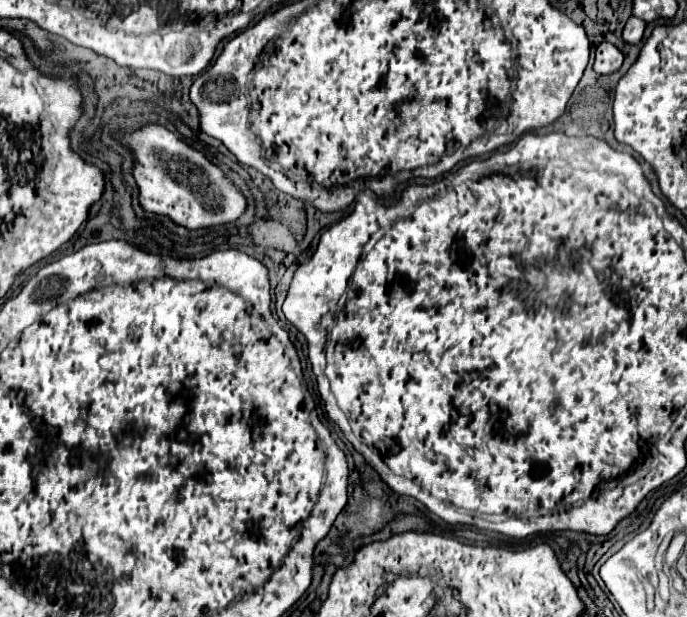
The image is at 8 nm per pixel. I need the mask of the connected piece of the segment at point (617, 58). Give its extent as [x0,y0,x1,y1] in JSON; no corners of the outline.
[594,42,622,74]

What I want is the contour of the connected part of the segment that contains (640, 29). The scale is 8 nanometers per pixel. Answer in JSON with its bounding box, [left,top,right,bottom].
[622,16,646,44]

